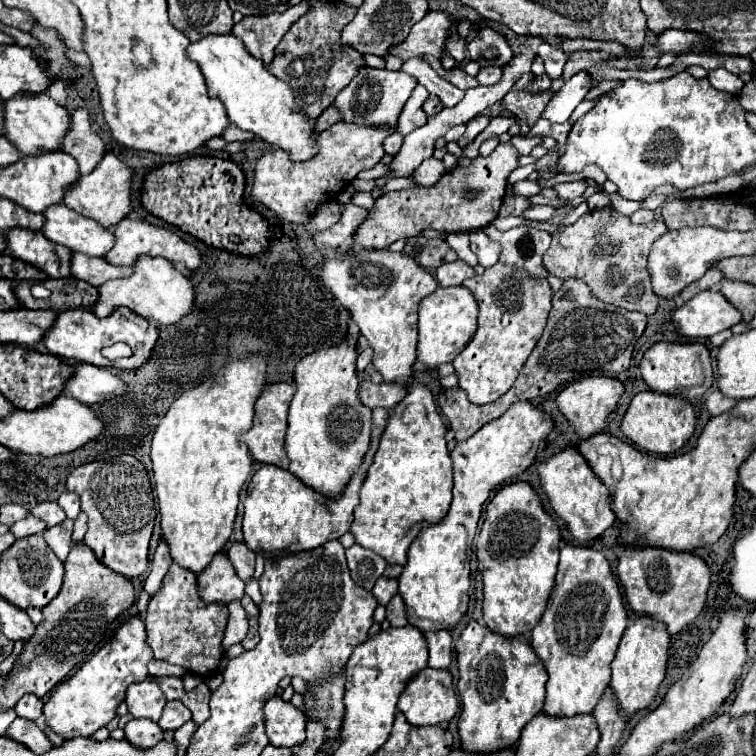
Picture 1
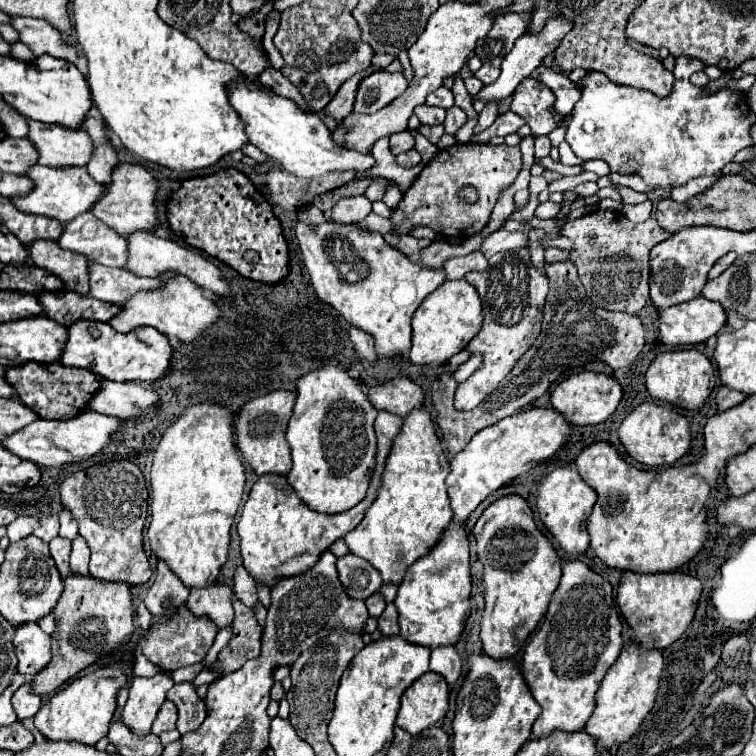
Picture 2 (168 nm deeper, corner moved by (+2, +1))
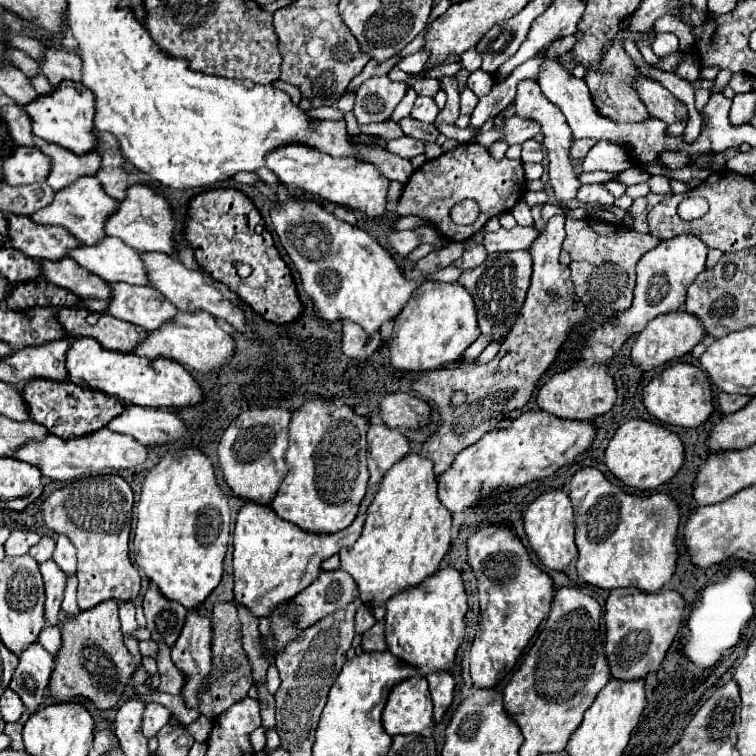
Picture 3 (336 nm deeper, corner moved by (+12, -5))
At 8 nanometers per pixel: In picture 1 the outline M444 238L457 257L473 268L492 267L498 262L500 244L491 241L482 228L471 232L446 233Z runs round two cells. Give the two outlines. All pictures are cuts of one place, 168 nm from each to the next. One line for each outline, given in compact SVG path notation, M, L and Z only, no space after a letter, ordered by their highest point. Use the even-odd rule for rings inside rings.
M482 228L469 232L469 245L476 254L480 269L492 267L498 262L500 244L491 241Z
M452 232L444 234L446 243L453 248L457 257L473 268L478 268L479 263L476 254L472 252L469 245L469 232Z

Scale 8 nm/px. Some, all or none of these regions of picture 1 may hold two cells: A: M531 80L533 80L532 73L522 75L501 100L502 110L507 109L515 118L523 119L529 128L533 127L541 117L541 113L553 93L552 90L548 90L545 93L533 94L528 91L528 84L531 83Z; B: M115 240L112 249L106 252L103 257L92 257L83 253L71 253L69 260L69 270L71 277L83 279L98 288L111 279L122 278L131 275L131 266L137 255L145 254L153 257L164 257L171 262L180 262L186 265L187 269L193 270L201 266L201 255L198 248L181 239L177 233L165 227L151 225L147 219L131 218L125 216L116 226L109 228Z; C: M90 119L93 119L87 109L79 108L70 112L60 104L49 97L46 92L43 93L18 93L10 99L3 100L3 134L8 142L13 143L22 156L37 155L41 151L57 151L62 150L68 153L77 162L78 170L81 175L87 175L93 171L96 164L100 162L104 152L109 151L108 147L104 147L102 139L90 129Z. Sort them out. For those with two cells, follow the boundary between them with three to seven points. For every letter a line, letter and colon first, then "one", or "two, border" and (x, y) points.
A: one
B: two, border (102, 258), (105, 258), (112, 264), (130, 266)
C: two, border (70, 112), (68, 127), (60, 143), (61, 149)

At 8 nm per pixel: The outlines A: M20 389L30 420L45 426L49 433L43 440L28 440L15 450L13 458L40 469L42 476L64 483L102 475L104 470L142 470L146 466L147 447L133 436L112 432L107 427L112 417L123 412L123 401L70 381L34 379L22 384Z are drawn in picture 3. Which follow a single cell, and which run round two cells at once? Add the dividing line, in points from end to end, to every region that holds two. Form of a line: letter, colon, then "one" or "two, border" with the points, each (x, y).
A: two, border (106, 427), (100, 427), (84, 435), (71, 438), (62, 438), (54, 433), (49, 433)

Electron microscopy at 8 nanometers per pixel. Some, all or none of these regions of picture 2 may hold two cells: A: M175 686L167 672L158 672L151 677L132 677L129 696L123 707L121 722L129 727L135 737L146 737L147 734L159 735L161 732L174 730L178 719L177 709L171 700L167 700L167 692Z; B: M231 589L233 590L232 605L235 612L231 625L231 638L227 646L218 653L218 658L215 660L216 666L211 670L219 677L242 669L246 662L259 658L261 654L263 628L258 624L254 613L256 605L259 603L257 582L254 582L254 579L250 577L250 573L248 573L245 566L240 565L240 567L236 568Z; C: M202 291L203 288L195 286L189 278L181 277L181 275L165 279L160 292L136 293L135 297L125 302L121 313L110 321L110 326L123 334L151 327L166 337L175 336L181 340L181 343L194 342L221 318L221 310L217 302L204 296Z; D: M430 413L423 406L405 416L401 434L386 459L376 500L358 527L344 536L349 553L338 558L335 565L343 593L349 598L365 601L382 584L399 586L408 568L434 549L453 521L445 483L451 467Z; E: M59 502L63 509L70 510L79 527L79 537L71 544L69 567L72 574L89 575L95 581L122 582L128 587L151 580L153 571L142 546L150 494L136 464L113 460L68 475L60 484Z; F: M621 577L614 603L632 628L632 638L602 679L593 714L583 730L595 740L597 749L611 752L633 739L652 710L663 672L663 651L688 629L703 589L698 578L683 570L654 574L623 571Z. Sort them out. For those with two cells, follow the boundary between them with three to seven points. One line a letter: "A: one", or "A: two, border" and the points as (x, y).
A: two, border (166, 699), (159, 707), (153, 719), (150, 728), (151, 732)
B: two, border (233, 597), (235, 596), (253, 612)
C: one
D: two, border (349, 553), (354, 553), (364, 559), (378, 573), (383, 583)
E: two, border (79, 537), (84, 540), (88, 549), (89, 574)
F: two, border (632, 637), (643, 649), (662, 651)

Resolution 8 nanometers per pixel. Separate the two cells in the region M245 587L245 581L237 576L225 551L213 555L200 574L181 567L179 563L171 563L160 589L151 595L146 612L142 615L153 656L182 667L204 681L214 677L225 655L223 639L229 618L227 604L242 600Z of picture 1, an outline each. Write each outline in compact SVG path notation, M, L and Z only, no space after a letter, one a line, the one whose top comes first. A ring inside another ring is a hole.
M225 551L213 555L212 560L200 574L197 574L199 595L207 603L230 604L242 600L245 595L245 581L237 576L236 569Z
M179 563L170 564L160 589L151 595L142 615L147 640L155 658L185 669L197 678L208 680L219 672L220 661L225 654L223 639L229 618L227 604L207 603L199 595L197 574Z

